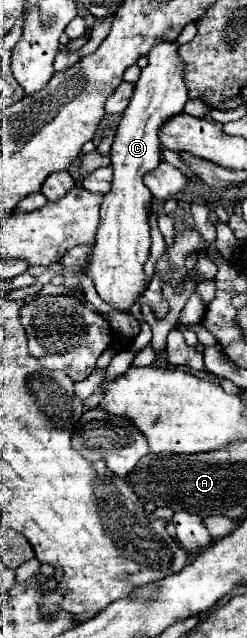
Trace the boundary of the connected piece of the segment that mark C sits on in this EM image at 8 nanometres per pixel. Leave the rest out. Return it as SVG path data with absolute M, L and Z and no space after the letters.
M157 43L157 47L149 51L149 65L141 71L141 77L135 83L133 97L123 113L111 147L111 165L115 175L111 191L105 195L101 205L101 223L87 271L91 273L99 297L121 311L127 311L135 303L135 299L145 291L147 283L143 275L143 263L147 261L151 247L147 217L153 195L145 187L143 177L161 163L161 127L171 117L181 113L189 99L181 75L181 59L177 59L177 49L177 43Z

